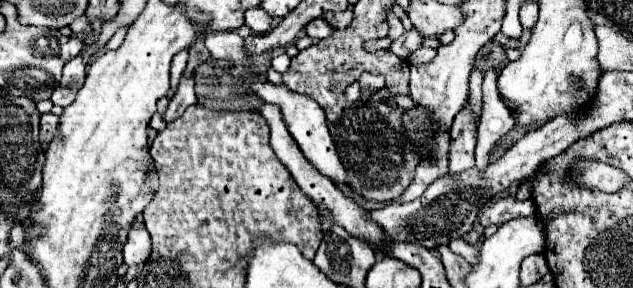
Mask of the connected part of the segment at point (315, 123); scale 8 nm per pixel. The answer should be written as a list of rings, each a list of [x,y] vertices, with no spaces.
[[[253,81],[253,83],[247,83],[247,91],[255,93],[259,99],[263,99],[265,103],[275,103],[281,107],[281,115],[283,115],[283,121],[291,133],[291,137],[297,141],[299,149],[303,151],[305,159],[327,179],[331,179],[333,183],[345,187],[347,185],[347,169],[343,167],[339,155],[337,155],[337,149],[335,149],[335,143],[329,135],[329,129],[327,129],[327,121],[325,121],[325,111],[319,107],[319,103],[315,103],[313,99],[307,99],[303,95],[295,95],[291,93],[285,85],[279,87],[279,85],[273,85],[269,81]]]

